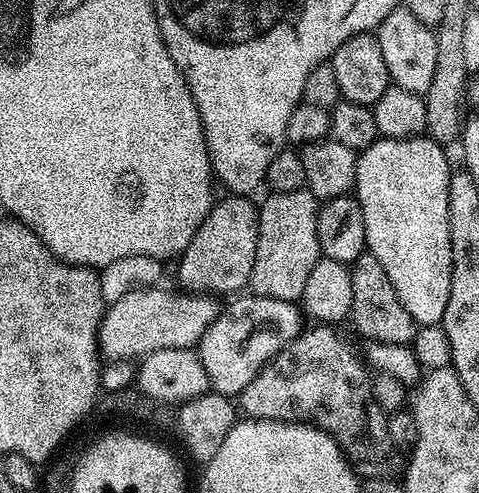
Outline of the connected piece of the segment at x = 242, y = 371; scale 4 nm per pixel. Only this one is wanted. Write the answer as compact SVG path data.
M239 294L231 305L224 307L219 317L199 339L197 351L205 368L210 391L223 396L238 397L257 378L262 368L289 342L304 331L304 313L298 303L254 294Z

